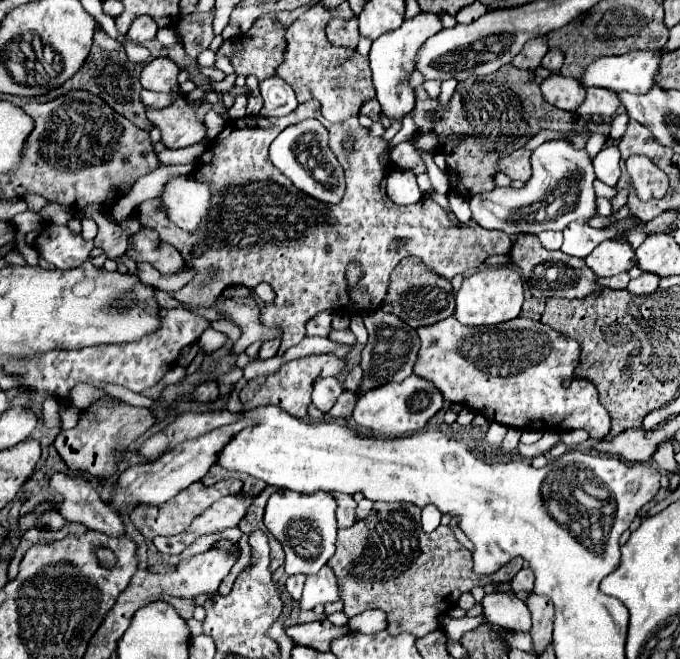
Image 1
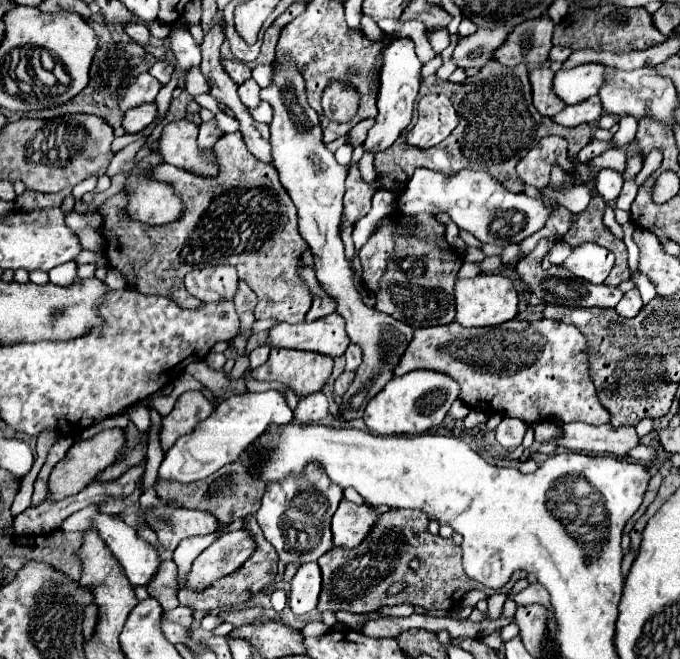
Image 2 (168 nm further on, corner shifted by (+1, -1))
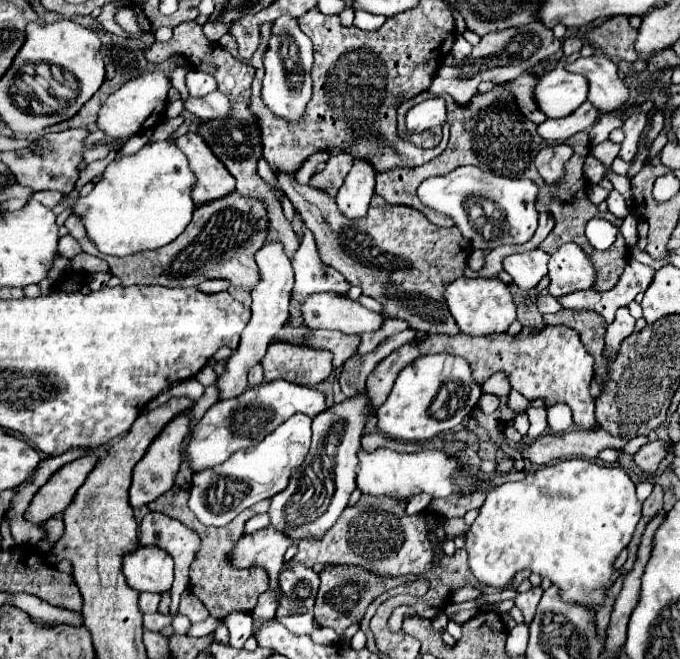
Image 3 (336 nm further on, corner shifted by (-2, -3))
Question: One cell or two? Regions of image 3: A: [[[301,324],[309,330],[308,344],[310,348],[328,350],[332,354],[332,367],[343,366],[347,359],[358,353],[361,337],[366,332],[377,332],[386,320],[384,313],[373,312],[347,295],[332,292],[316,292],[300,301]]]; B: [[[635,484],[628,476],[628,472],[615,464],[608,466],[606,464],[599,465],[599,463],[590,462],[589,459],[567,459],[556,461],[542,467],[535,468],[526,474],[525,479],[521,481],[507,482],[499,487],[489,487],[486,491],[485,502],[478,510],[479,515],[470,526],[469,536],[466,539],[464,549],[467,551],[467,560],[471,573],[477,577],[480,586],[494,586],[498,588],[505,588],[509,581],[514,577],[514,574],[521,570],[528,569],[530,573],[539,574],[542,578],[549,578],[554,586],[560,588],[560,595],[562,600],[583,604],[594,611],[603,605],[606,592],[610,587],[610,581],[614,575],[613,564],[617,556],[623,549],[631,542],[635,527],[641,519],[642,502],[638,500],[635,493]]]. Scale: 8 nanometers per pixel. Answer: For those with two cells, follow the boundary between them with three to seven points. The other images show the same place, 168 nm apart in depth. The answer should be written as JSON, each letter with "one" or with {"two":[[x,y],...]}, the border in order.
{"A":{"two":[[308,329],[336,329],[348,334],[356,334],[360,337]]},"B":"one"}

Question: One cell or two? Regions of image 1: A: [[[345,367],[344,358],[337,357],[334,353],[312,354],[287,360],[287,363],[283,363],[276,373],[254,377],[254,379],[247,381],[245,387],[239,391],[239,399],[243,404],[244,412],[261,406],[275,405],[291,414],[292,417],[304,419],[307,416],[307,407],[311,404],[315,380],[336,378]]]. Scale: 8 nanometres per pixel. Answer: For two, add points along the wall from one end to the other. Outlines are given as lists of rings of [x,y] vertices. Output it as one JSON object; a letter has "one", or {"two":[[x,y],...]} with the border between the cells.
{"A":"one"}

